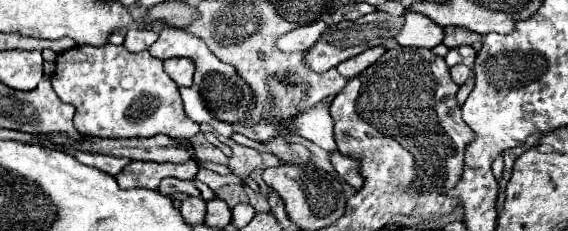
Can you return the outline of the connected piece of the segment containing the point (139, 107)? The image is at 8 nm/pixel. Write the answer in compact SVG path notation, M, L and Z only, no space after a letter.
M74 46L56 58L56 70L50 76L54 92L76 108L74 128L84 136L100 138L150 138L156 134L166 134L170 138L192 138L200 132L200 124L184 114L178 84L164 72L162 60L150 56L148 52L132 54L124 46Z

